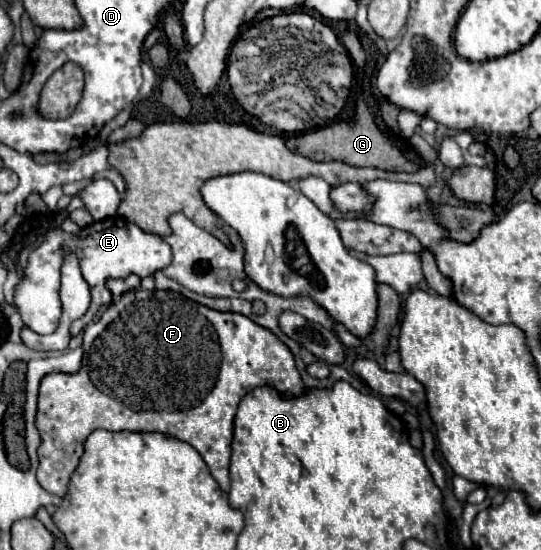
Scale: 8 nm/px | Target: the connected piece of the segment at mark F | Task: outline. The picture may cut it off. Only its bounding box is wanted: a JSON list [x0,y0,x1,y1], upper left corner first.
[37,291,305,497]

